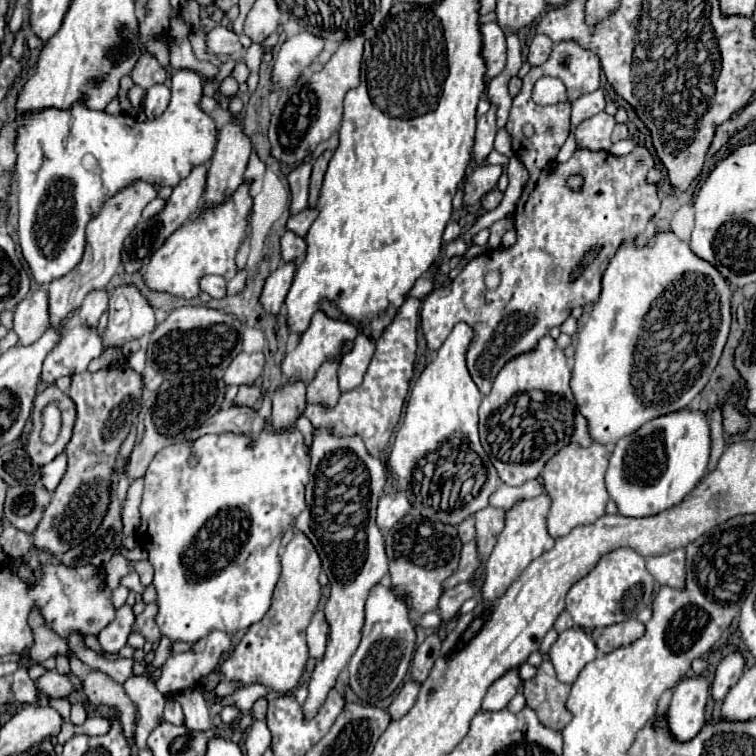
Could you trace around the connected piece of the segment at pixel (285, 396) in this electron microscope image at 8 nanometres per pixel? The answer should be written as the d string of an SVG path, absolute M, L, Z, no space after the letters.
M287 383L273 397L271 423L275 431L287 431L305 411L305 383Z

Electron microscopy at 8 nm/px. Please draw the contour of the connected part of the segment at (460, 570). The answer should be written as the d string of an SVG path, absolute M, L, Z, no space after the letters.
M475 541L465 543L463 549L461 549L459 567L457 567L457 571L449 579L443 581L443 589L451 589L451 587L455 587L459 583L469 581L471 575L473 575L473 571L477 569L477 565L479 565L479 559L477 559L477 545L475 545Z

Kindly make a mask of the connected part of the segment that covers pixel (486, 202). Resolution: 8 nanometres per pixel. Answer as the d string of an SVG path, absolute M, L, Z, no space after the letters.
M493 189L491 193L487 193L487 195L483 197L481 205L483 205L487 211L491 211L491 209L495 209L495 207L501 203L501 199L503 199L503 191L499 191L499 189Z

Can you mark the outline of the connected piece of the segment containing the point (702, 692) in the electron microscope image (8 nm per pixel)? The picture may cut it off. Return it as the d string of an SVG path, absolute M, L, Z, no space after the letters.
M703 675L687 677L673 689L673 699L665 715L671 737L679 743L695 739L705 723L705 705L709 699L709 683Z

